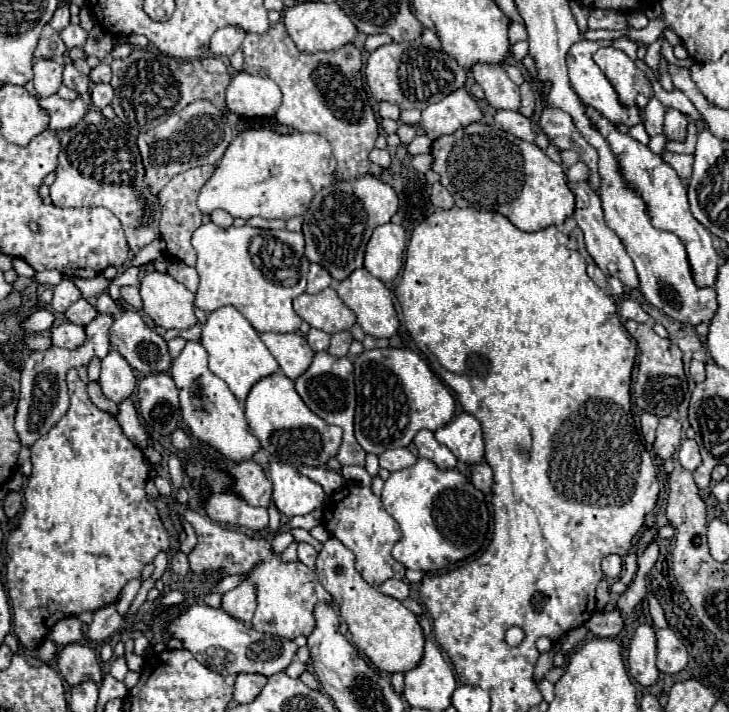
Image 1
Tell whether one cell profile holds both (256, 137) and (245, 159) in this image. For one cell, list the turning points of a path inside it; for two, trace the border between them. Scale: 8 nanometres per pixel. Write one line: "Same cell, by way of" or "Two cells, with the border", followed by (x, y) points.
Same cell, by way of (252, 149)

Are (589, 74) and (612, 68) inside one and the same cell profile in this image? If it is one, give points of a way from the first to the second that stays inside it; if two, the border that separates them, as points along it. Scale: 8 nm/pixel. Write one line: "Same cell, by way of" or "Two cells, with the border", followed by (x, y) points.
Two cells, with the border (600, 47), (593, 54), (593, 60), (617, 91), (619, 100), (626, 105), (637, 104), (639, 108), (643, 109)

